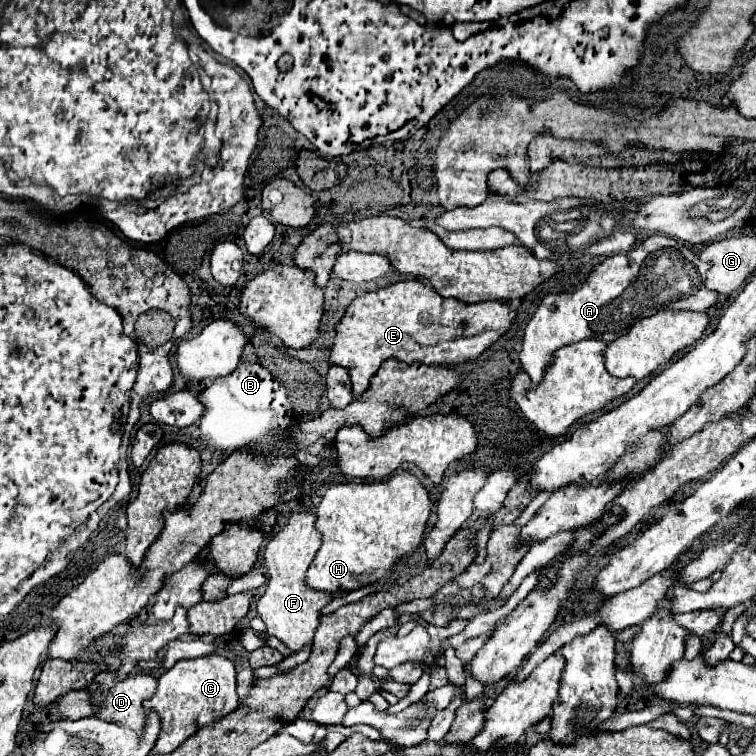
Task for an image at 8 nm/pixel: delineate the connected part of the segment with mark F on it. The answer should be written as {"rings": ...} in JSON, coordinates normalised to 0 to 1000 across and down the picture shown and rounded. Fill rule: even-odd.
{"rings":[[[403,671],[385,681],[377,700],[358,710],[351,724],[351,753],[356,763],[348,790],[340,795],[340,811],[351,821],[353,837],[377,851],[388,864],[414,851],[414,837],[425,819],[422,808],[440,792],[427,782],[409,779],[403,771],[403,758],[422,724],[425,710],[422,702],[417,700],[417,681],[409,679]]]}

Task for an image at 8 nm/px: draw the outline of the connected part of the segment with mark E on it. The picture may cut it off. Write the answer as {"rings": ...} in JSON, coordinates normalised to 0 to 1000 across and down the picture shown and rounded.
{"rings":[[[530,372],[509,382],[483,388],[462,403],[446,430],[443,456],[435,475],[462,491],[467,520],[470,525],[478,525],[509,475],[586,485],[604,485],[610,480],[628,478],[676,435],[681,417],[684,411],[668,398],[618,403],[602,396],[586,396],[575,382],[557,372]]]}

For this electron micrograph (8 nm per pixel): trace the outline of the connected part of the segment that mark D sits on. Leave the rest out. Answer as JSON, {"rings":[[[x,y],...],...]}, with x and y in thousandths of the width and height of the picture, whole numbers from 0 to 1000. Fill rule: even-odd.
{"rings":[[[131,890],[123,903],[118,906],[118,917],[123,919],[126,930],[131,930],[131,943],[128,948],[134,948],[136,954],[144,956],[157,956],[163,962],[187,967],[189,956],[192,956],[192,940],[189,940],[189,927],[197,925],[208,911],[208,901],[200,893],[173,893],[168,898],[157,898],[149,890]]]}

